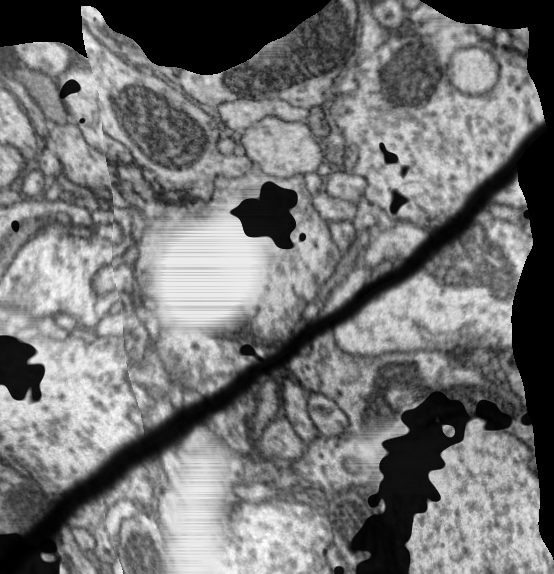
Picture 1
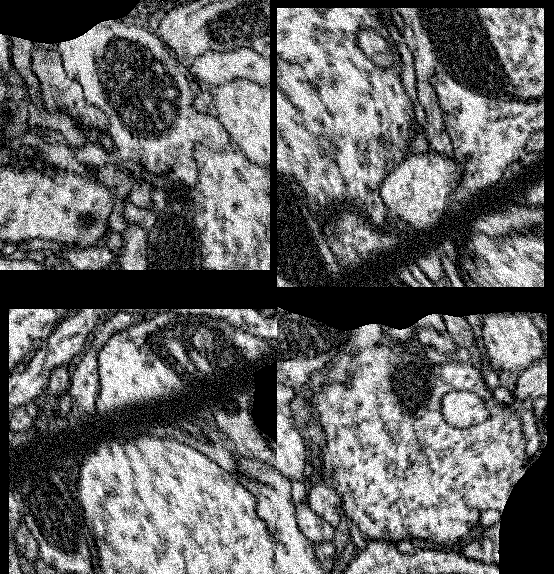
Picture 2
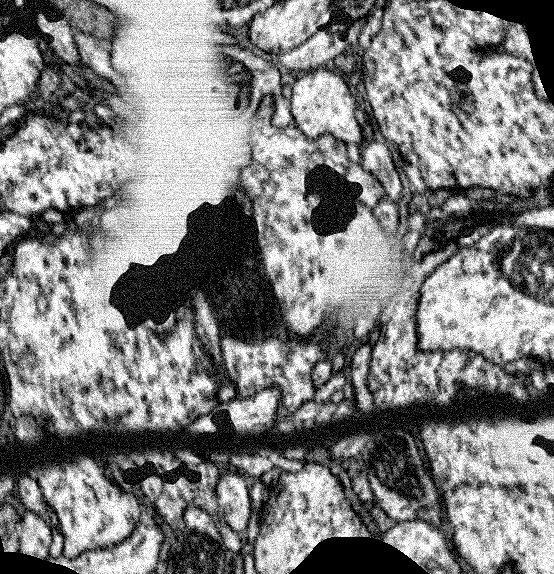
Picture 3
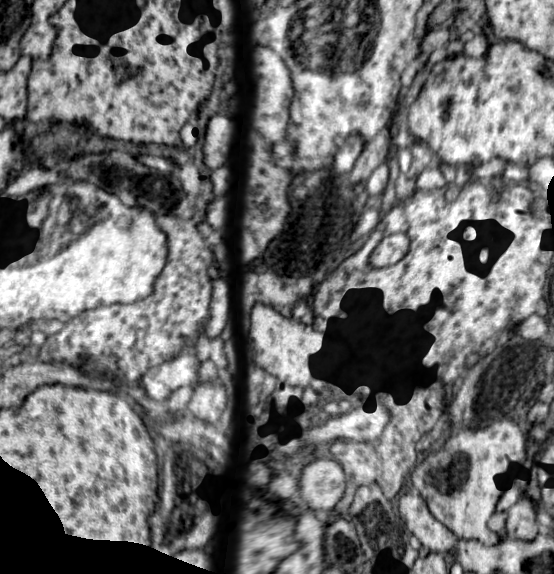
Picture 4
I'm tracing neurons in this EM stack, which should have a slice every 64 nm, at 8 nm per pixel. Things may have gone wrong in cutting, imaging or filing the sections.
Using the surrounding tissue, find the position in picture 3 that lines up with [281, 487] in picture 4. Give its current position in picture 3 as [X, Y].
[258, 498]

